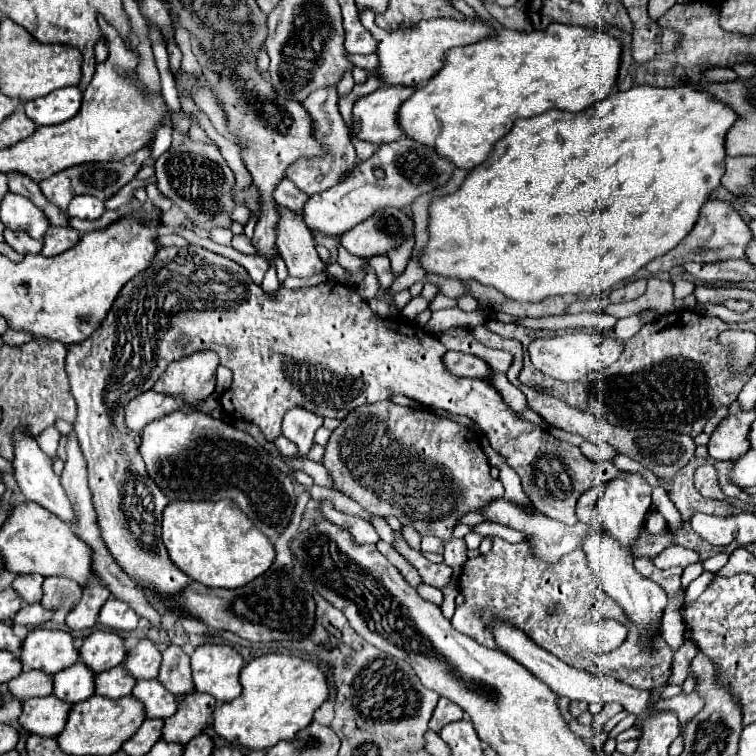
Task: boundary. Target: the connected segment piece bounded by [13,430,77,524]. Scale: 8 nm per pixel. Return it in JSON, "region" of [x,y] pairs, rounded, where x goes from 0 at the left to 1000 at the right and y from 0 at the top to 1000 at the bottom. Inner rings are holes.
{"region":[[[22,569],[22,574],[20,574],[20,608],[17,608],[17,616],[20,616],[20,635],[22,635],[28,651],[33,653],[36,661],[49,664],[52,669],[62,672],[65,677],[70,677],[73,683],[78,683],[81,688],[86,688],[91,693],[102,688],[102,677],[99,677],[97,667],[91,664],[78,632],[70,624],[65,603],[49,590],[49,585],[44,579],[33,577],[28,569]]]}

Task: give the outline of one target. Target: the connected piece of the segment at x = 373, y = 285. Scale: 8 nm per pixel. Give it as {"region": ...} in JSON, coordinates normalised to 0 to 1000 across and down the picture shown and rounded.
{"region":[[[488,357],[488,362],[483,365],[483,370],[475,376],[475,386],[483,397],[491,397],[501,389],[501,376],[499,376],[499,362],[493,362],[493,357]]]}

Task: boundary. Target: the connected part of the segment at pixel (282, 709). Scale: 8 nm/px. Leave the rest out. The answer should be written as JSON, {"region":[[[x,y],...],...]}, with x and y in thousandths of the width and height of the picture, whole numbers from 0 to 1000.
{"region":[[[356,865],[356,868],[345,868],[345,870],[332,873],[319,886],[316,902],[321,907],[319,921],[313,921],[311,926],[298,929],[298,931],[284,937],[282,966],[295,979],[300,979],[306,984],[316,984],[319,989],[329,989],[329,992],[353,992],[353,989],[364,987],[369,979],[390,976],[393,966],[401,966],[403,960],[409,960],[409,955],[414,952],[414,942],[435,921],[430,892],[417,878],[403,876],[398,870],[390,870],[390,868],[380,868],[380,865]]]}

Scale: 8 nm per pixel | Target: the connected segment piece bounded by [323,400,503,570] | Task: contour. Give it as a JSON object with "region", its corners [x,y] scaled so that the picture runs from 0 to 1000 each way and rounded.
{"region":[[[515,529],[470,540],[448,566],[440,569],[430,590],[427,616],[433,619],[440,643],[459,659],[478,667],[499,683],[522,683],[530,693],[546,696],[554,706],[570,706],[589,714],[589,746],[610,754],[618,735],[610,733],[610,714],[597,712],[602,690],[665,653],[665,640],[647,630],[647,614],[636,598],[634,579],[626,569],[567,542],[546,542]]]}

